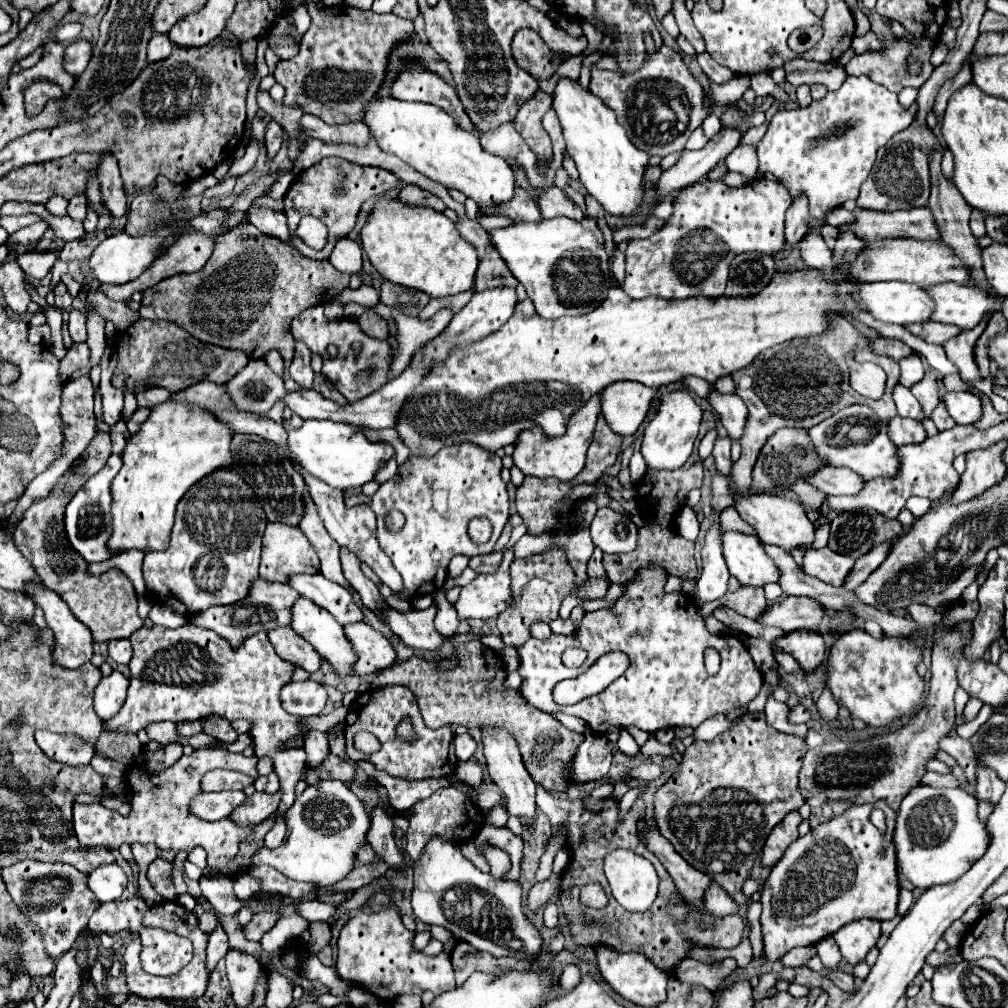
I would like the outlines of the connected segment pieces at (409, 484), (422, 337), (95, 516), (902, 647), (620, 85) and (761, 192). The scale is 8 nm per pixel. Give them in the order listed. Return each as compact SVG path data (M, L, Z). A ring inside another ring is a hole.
M462 442L458 446L444 446L432 458L410 456L408 462L398 468L396 476L384 482L374 496L346 496L346 504L372 504L378 520L378 544L390 556L394 568L404 580L404 592L400 600L414 600L440 590L446 582L448 564L454 556L464 554L472 558L494 552L494 544L500 538L506 520L510 518L508 490L500 478L500 472L502 462L496 454ZM390 510L400 510L406 516L404 528L396 534L388 532L384 526L384 516ZM476 516L488 518L494 528L492 538L482 546L474 544L466 532L468 522Z
M450 308L436 312L428 320L412 318L398 310L392 312L392 320L396 324L396 344L390 346L390 380L392 376L400 376L404 372L406 364L410 362L410 356L414 356L414 352L418 352L418 348L422 348L426 340L438 336L438 332L442 332L442 328L450 324L452 316L454 312Z
M110 456L106 466L94 474L84 488L80 488L76 492L76 496L70 500L70 504L66 506L66 534L68 540L72 544L72 548L84 556L86 562L104 562L110 556L114 556L116 552L110 552L110 548L106 548L106 540L110 538L110 520L112 520L112 512L110 512L110 504L112 504L112 496L110 496L110 480L114 480L114 476L120 472L122 468L122 458L120 456Z
M852 630L836 636L828 660L828 678L836 702L844 702L852 718L864 720L868 726L882 728L894 720L912 716L922 702L924 682L916 672L916 664L922 660L920 650L906 638L882 638L876 640L864 630Z
M666 44L658 52L652 52L644 66L634 74L620 76L616 72L591 66L590 92L594 92L594 96L616 112L618 122L628 132L628 138L636 144L636 148L648 152L650 156L664 158L676 150L682 150L688 136L708 116L704 108L704 88L690 74L680 54Z
M710 180L682 190L674 198L674 214L664 228L644 240L628 242L624 292L638 300L646 296L688 298L688 288L702 288L702 294L724 294L728 268L734 256L756 250L776 254L784 248L784 214L792 198L774 180L754 180L742 188L728 188Z

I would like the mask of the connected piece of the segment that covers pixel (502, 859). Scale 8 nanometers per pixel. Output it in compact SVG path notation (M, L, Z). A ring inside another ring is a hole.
M486 846L484 856L486 856L486 860L488 860L490 868L492 868L490 874L492 874L494 878L502 880L502 876L510 870L510 856L508 856L504 850L492 848L492 846Z

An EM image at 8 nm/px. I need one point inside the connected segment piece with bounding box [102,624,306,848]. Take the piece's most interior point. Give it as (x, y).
(244, 682)

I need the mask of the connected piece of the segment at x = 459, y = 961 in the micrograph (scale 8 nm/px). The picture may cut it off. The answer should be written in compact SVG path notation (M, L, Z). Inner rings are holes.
M458 942L452 952L452 964L456 972L456 984L460 986L472 972L488 972L488 974L504 974L508 970L524 972L530 968L528 960L516 958L494 958L486 952L478 952L466 942Z

